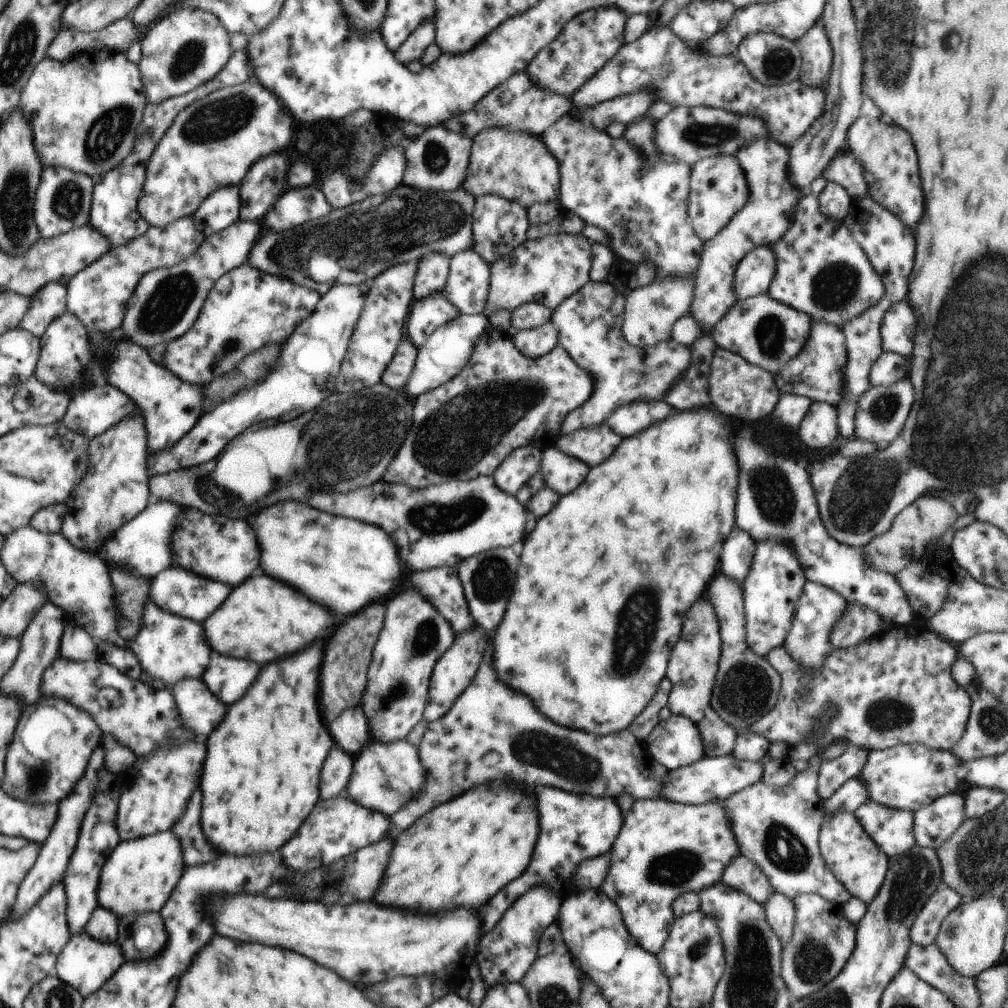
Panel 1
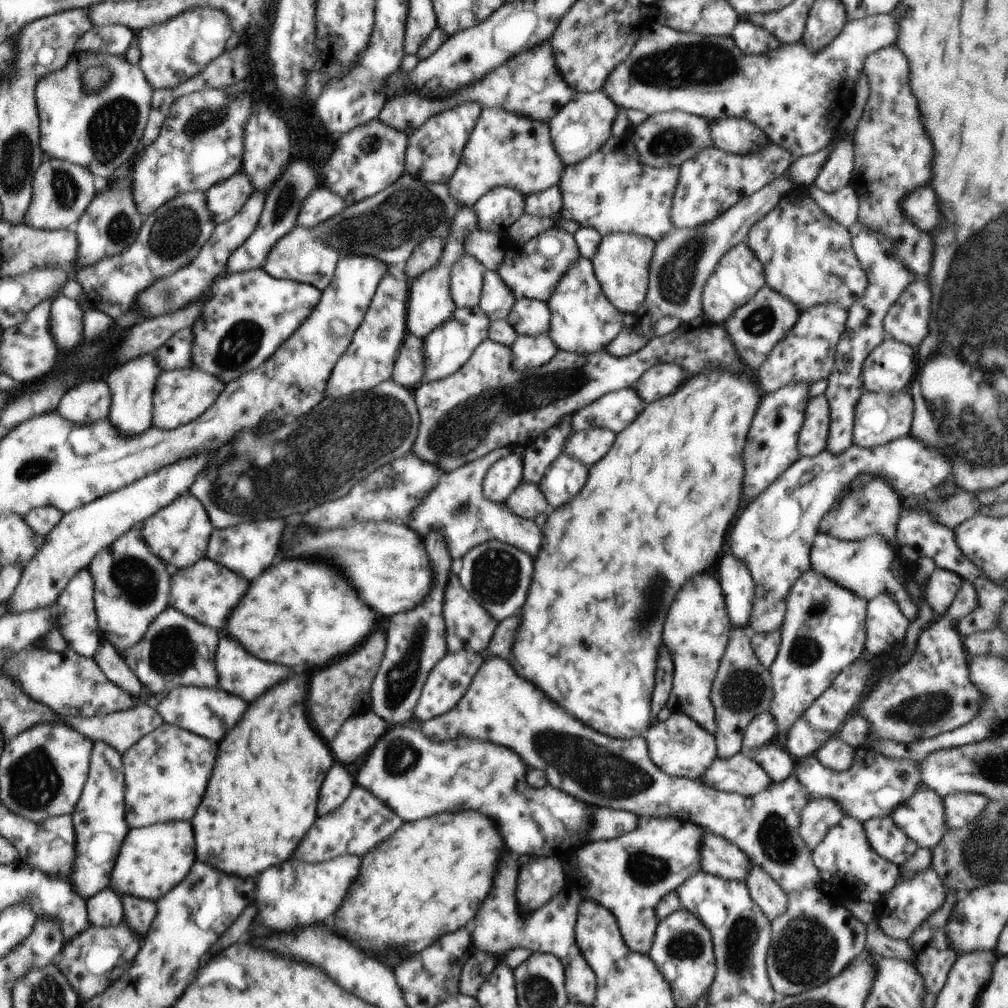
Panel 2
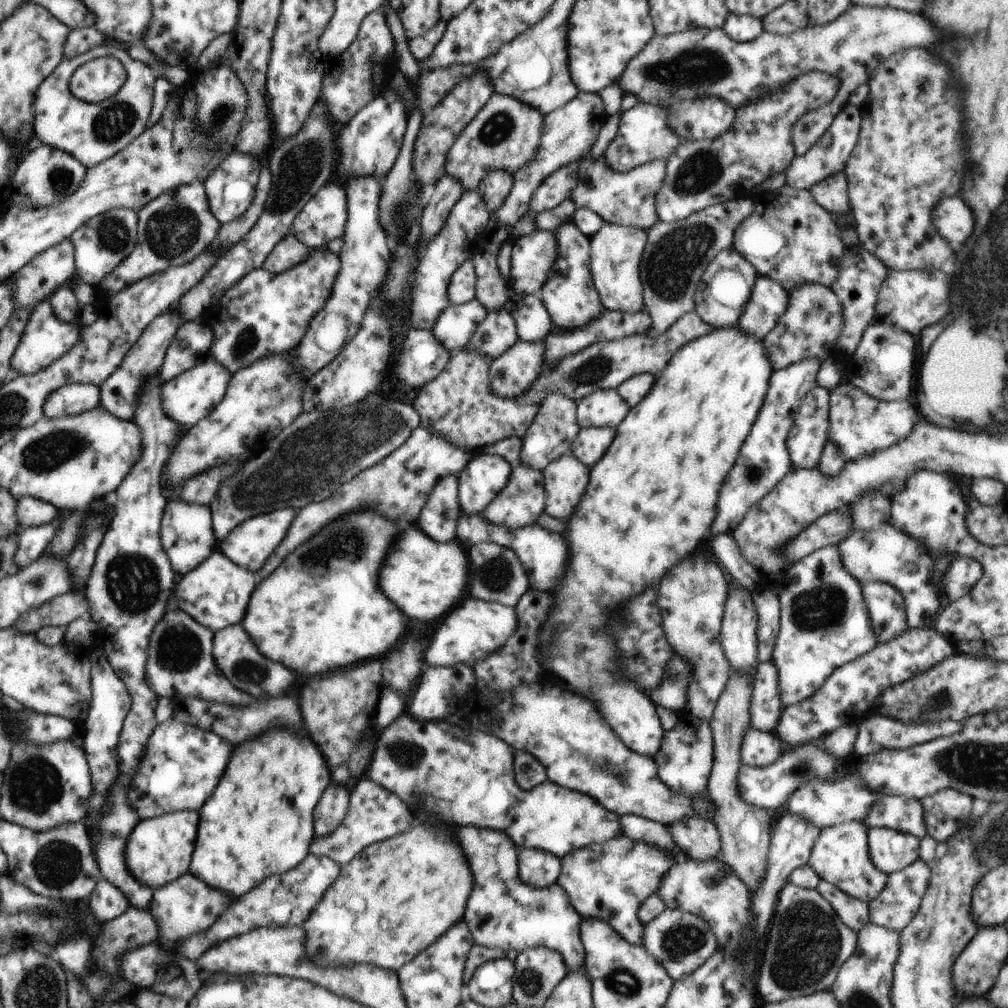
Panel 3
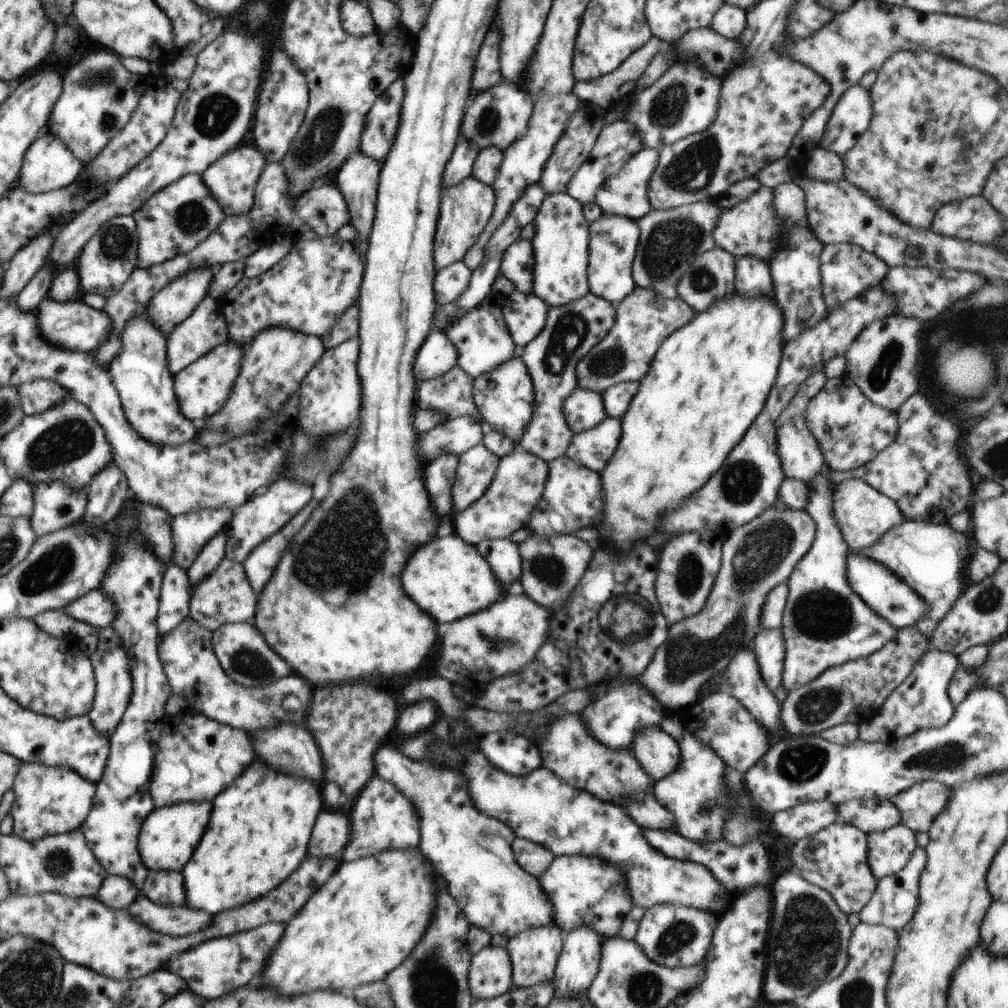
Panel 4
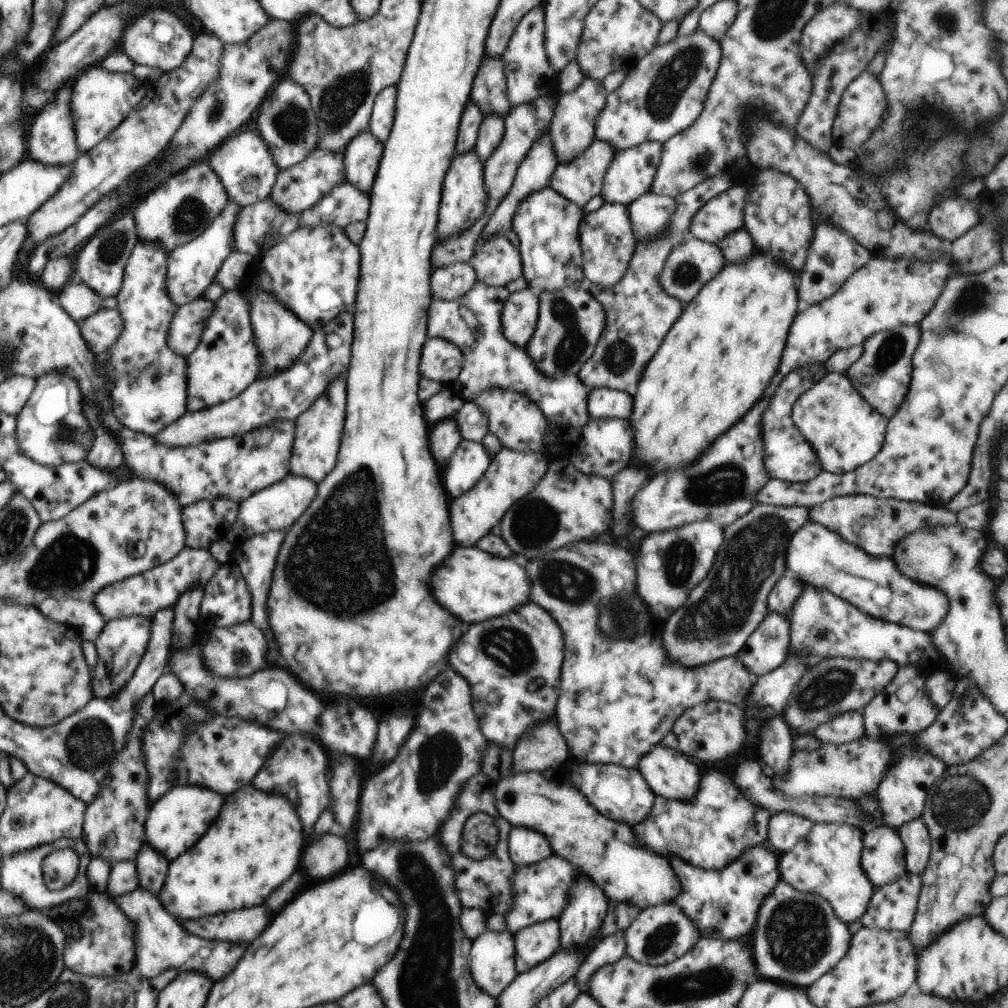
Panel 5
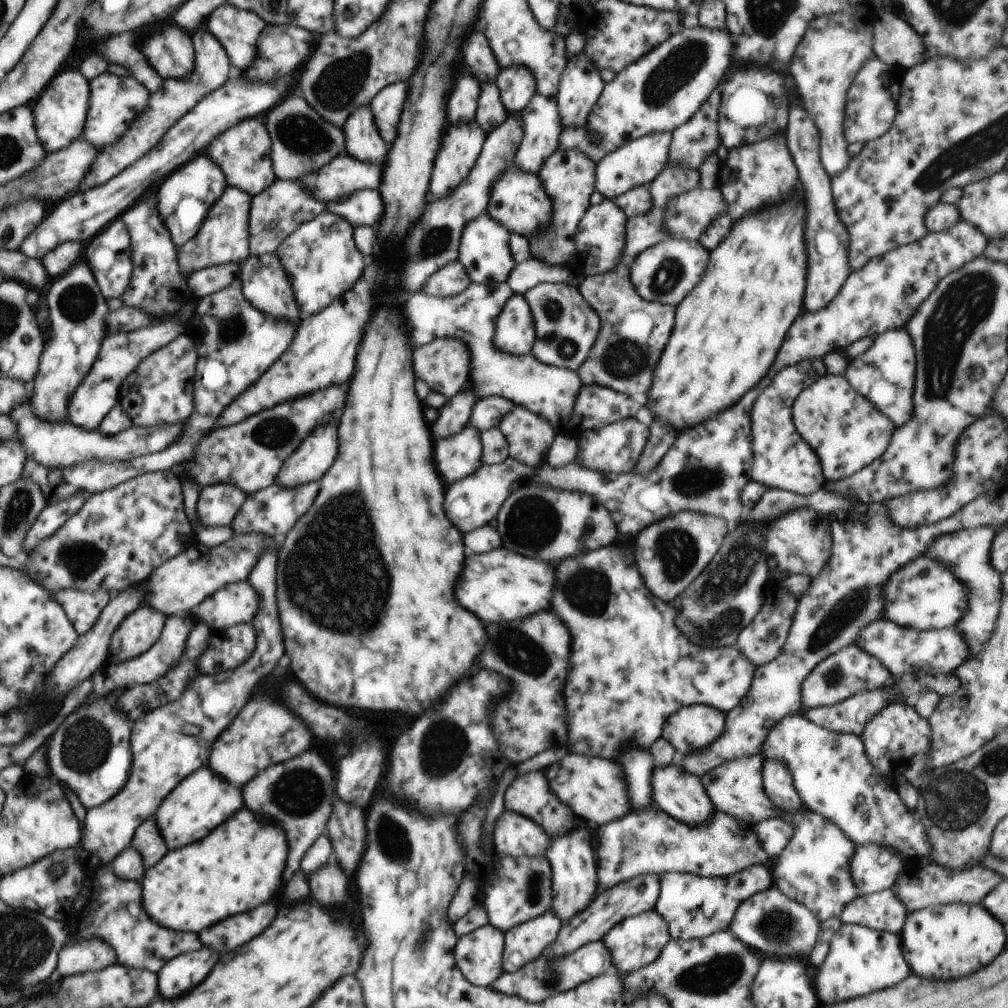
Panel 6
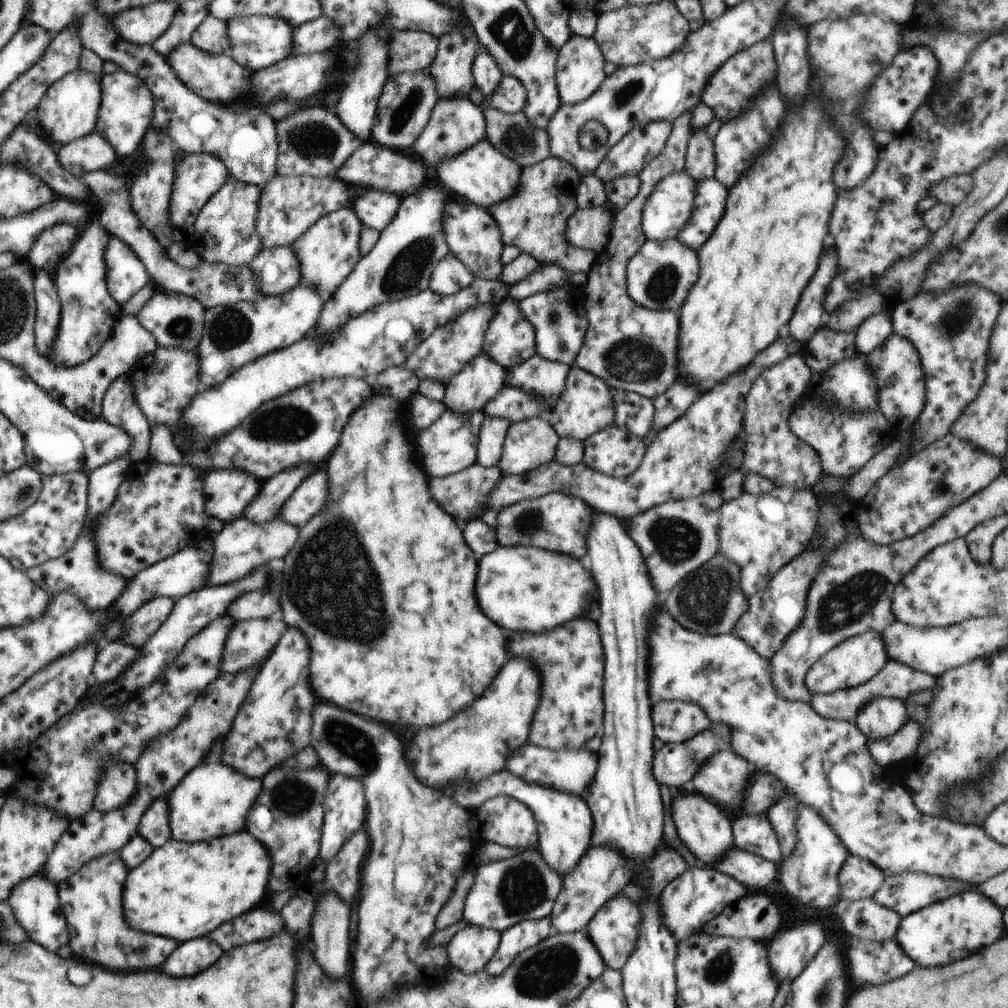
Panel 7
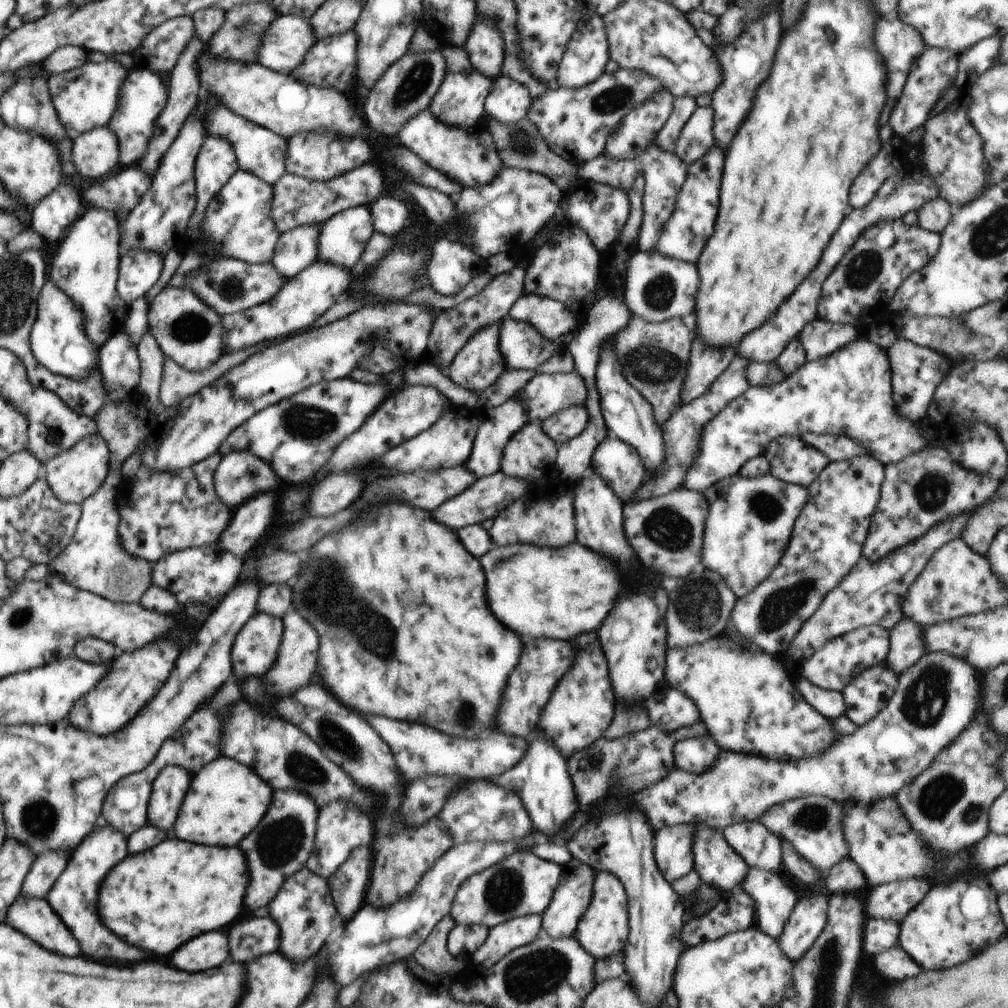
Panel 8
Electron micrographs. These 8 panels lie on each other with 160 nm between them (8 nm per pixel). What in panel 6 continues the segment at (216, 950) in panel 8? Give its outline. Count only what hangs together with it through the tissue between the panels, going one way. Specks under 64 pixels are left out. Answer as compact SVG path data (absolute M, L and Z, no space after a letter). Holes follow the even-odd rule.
M208 948L170 960L158 974L158 988L162 998L178 998L196 988L210 974L216 962L218 954Z

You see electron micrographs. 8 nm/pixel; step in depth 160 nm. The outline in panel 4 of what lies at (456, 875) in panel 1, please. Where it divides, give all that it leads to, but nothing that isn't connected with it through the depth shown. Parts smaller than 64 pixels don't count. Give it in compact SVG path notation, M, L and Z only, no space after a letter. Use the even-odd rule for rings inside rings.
M392 850L378 852L356 862L344 862L332 874L332 878L314 892L304 904L302 912L288 922L282 942L270 958L268 968L262 974L262 982L278 988L280 992L294 996L312 992L316 988L330 988L340 992L344 988L354 990L362 982L384 981L389 972L400 966L412 948L424 936L428 922L436 908L436 872L434 866L416 850Z

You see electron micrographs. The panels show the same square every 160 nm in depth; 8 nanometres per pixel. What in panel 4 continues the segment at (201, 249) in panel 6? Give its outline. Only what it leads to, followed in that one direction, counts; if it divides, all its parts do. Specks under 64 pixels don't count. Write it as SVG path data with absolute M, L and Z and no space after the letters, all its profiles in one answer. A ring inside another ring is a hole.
M203 267L176 277L168 286L152 297L147 304L147 314L152 324L166 336L200 304L207 295L213 270Z

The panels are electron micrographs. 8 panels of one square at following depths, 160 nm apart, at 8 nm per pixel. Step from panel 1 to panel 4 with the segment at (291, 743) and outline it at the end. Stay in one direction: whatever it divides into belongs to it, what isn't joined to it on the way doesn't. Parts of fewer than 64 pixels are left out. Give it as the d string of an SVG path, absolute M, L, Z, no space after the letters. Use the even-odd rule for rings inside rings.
M262 760L252 762L252 766L246 768L244 774L238 776L228 788L224 788L224 792L220 792L220 796L216 796L212 802L208 828L186 868L182 870L188 906L204 910L208 914L218 914L222 910L242 906L268 894L296 870L298 862L306 858L308 840L320 808L322 796L318 798L316 782L280 774L266 766Z

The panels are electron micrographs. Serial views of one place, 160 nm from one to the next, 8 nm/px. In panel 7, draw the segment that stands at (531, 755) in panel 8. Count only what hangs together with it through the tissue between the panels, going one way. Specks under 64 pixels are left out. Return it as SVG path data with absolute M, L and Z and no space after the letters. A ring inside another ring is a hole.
M509 771L493 774L490 778L480 780L477 785L464 782L464 784L456 784L448 790L452 792L452 798L460 806L471 811L479 809L492 796L508 794L508 796L524 802L532 810L534 816L536 816L536 822L538 822L540 842L536 849L542 854L546 864L561 878L564 878L580 862L580 858L590 848L592 816L590 816L590 810L588 810L588 806L582 798L562 794L562 792L556 792L556 790L546 790L546 788L540 788L540 786L528 786L528 782L516 778Z

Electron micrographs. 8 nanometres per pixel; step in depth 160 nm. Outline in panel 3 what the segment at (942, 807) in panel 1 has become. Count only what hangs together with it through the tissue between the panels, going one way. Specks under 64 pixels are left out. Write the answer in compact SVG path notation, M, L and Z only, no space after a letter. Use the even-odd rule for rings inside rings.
M884 795L871 806L864 820L868 827L886 827L918 837L927 835L921 799Z

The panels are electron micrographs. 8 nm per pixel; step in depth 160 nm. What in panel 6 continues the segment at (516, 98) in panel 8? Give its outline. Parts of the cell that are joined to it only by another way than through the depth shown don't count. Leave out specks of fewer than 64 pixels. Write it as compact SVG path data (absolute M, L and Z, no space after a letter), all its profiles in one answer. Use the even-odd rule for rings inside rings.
M526 65L508 66L496 78L502 104L508 114L524 110L534 96L536 79Z

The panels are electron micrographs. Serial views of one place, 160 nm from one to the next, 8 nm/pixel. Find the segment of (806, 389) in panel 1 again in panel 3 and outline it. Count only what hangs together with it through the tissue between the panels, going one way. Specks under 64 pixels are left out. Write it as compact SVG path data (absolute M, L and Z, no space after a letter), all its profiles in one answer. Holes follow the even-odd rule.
M818 283L807 284L789 292L787 311L779 323L764 337L764 350L774 370L812 358L820 364L832 359L837 350L836 340L844 328L842 301L831 288Z

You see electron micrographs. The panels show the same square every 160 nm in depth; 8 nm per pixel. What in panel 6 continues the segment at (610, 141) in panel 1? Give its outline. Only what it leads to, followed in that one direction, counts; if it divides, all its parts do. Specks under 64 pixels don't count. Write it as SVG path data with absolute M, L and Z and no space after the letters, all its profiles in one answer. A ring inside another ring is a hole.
M652 133L626 144L608 153L596 165L595 190L606 199L616 199L636 187L650 186L668 163L669 146L672 133Z

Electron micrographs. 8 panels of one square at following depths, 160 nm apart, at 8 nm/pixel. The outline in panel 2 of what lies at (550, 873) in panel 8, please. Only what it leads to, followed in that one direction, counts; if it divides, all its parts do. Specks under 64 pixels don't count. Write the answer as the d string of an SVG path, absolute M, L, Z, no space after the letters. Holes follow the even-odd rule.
M640 816L638 828L606 842L578 850L574 878L584 899L603 904L619 922L625 943L637 953L652 948L659 923L656 905L701 870L701 844L706 830L690 821Z

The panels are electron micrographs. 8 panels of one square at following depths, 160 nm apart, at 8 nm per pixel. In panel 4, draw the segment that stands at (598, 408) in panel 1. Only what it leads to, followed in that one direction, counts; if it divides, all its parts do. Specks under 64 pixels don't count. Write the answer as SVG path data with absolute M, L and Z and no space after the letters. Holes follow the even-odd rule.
M567 192L546 195L533 223L536 226L535 236L531 240L535 256L533 293L541 298L548 307L561 307L572 301L580 300L590 293L587 279L590 224L584 216L582 205Z

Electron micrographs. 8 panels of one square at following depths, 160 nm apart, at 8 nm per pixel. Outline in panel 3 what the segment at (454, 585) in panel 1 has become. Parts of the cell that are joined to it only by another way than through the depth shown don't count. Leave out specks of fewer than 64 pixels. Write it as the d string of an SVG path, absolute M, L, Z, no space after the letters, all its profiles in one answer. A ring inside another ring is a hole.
M465 598L460 606L456 606L444 618L442 626L436 630L430 646L425 652L426 668L428 667L454 667L455 664L468 664L474 666L476 660L492 654L494 648L500 648L512 632L516 630L516 614L514 608L506 608L502 604L488 604L475 598Z

